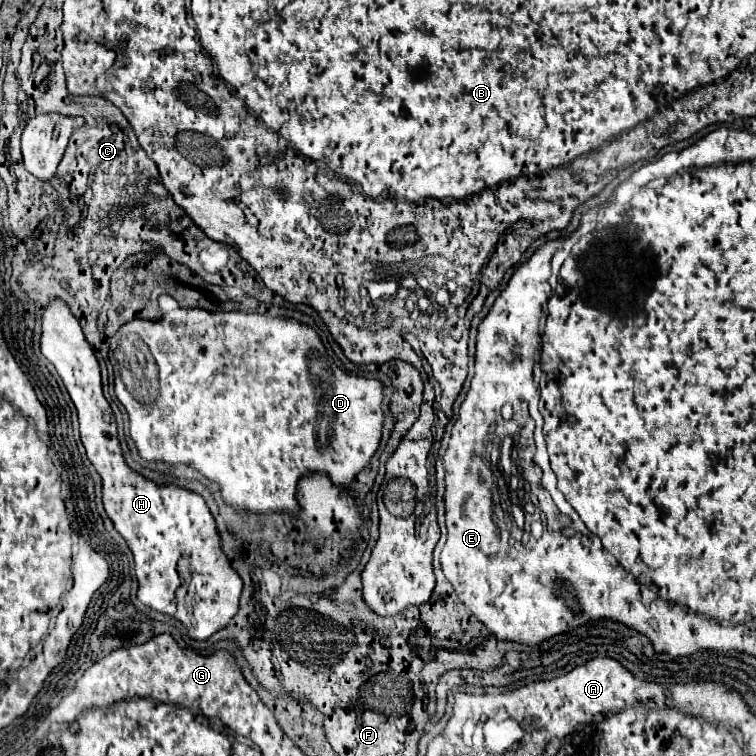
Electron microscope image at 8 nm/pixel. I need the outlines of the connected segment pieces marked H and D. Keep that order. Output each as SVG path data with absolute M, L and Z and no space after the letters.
M54 299L44 311L40 345L42 355L56 367L78 409L80 437L86 455L104 483L104 509L134 553L140 583L138 599L160 613L180 619L192 639L208 639L214 631L224 629L236 615L242 593L242 579L222 551L216 521L208 505L190 489L156 485L126 465L114 413L102 395L100 365L80 331L78 319L74 319L60 299Z
M170 295L160 297L160 309L164 313L160 321L138 319L138 337L144 339L144 343L148 345L148 349L154 355L156 365L158 365L158 395L156 395L156 399L152 403L140 403L134 395L128 393L128 389L124 385L114 387L118 401L128 411L130 437L134 439L140 457L144 457L146 461L166 461L170 465L184 463L184 465L198 469L204 477L208 477L220 485L224 501L228 501L236 509L252 511L252 513L262 513L262 511L298 513L296 483L300 481L302 475L324 471L330 477L336 477L338 487L348 487L354 481L354 477L366 467L366 463L378 449L380 433L382 433L382 383L376 379L366 379L366 377L348 375L348 373L340 371L334 365L334 361L326 355L326 349L324 349L320 337L314 333L314 329L300 325L298 321L292 321L292 319L272 319L272 317L264 317L264 315L246 315L246 313L238 313L238 311L208 313L204 309L184 309Z

